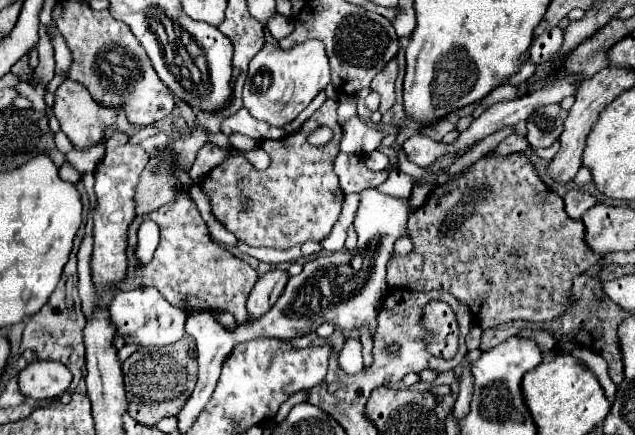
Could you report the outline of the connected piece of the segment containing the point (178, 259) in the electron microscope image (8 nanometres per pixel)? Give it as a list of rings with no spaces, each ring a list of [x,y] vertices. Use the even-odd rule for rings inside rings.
[[[182,193],[174,205],[166,205],[156,213],[148,213],[146,217],[136,217],[130,225],[130,245],[128,257],[132,257],[132,269],[128,271],[126,281],[120,285],[122,291],[130,291],[136,287],[156,287],[170,305],[178,309],[200,309],[200,311],[226,311],[234,315],[236,323],[246,323],[250,319],[246,309],[246,299],[258,279],[258,273],[244,263],[240,257],[232,255],[228,249],[220,247],[208,237],[206,223],[202,221],[194,201],[188,193]],[[152,219],[160,227],[160,245],[154,253],[154,259],[138,267],[136,257],[136,231],[142,221]]]

